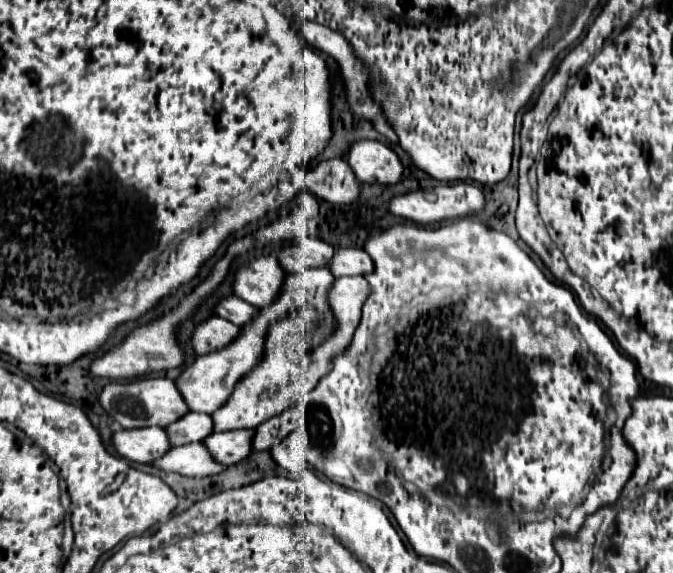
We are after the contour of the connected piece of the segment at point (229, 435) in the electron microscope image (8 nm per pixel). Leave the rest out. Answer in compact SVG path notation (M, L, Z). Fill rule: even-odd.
M230 430L230 432L212 432L210 438L204 438L204 446L208 448L210 456L224 466L230 466L234 462L240 462L246 458L252 448L252 430Z

